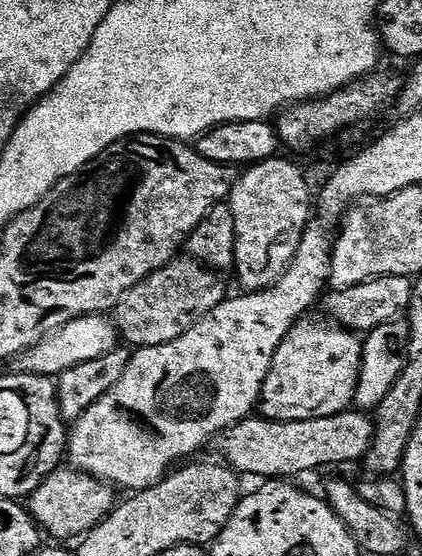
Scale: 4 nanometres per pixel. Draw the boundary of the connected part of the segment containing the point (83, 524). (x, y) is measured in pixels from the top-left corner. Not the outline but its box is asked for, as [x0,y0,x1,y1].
[26,468,117,539]

